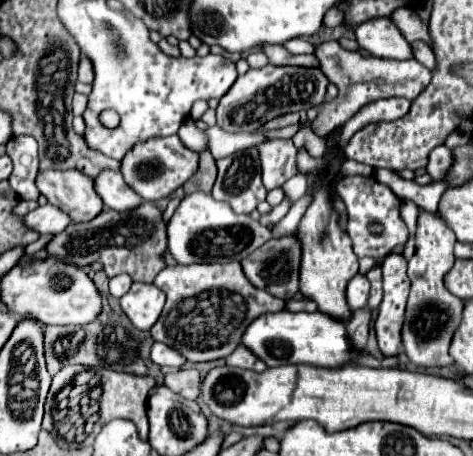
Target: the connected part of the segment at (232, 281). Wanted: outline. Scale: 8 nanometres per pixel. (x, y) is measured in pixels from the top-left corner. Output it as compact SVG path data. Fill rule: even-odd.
M239 261L233 263L215 263L215 265L175 265L175 267L165 267L153 281L161 291L167 295L167 303L163 307L161 317L157 323L151 327L151 337L155 341L161 341L173 349L177 349L183 357L187 357L191 363L201 363L201 361L215 361L215 359L225 359L233 349L239 347L241 335L245 327L259 315L263 313L277 313L285 307L283 299L277 299L263 289L257 289L241 269Z

